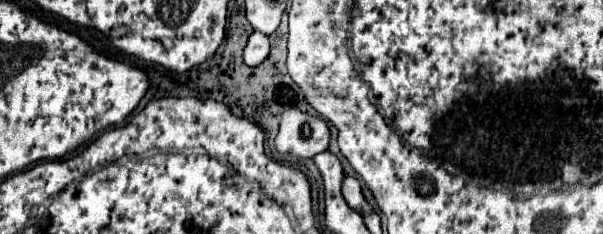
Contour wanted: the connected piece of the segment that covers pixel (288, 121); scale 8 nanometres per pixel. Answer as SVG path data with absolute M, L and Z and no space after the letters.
M290 108L280 116L280 132L274 140L280 154L306 160L328 150L328 142L330 130L324 120L308 116L296 108Z

